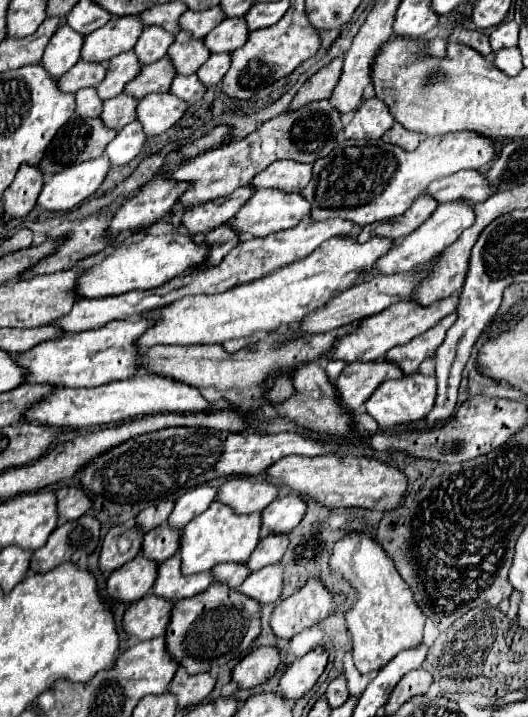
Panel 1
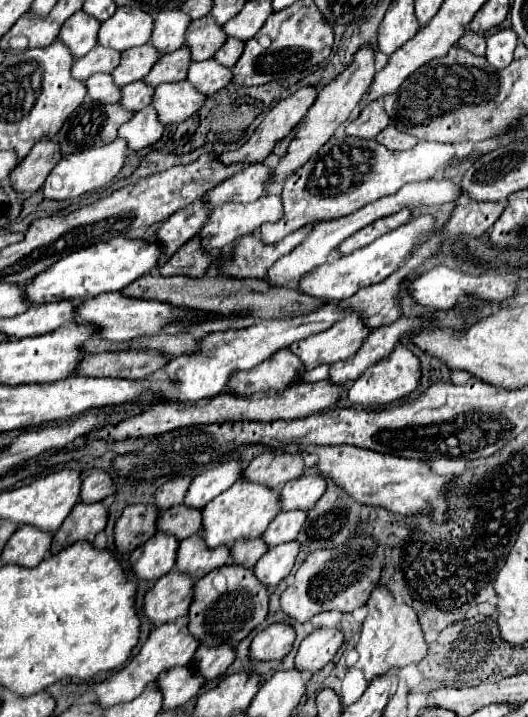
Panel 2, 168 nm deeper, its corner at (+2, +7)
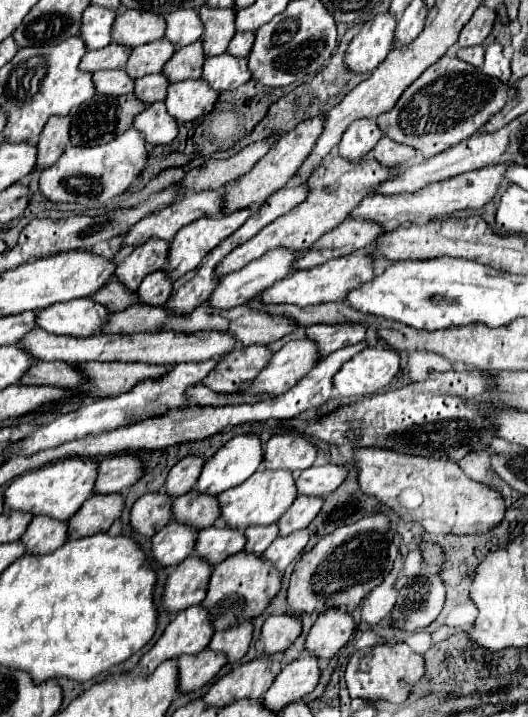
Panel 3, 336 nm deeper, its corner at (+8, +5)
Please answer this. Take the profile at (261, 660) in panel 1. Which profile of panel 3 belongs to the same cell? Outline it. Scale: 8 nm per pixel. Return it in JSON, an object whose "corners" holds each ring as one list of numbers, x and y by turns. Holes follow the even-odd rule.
{"corners":[[288,613,270,615,262,627,262,641,264,641,266,653,274,655,274,653,286,651,300,633,302,633,302,623,298,617]]}

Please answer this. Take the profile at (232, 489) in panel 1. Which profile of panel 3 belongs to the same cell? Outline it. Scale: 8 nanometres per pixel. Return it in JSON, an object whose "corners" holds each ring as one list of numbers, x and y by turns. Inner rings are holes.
{"corners":[[276,433,264,445,264,453,264,467,268,469,304,471,314,463,318,449,300,433]]}

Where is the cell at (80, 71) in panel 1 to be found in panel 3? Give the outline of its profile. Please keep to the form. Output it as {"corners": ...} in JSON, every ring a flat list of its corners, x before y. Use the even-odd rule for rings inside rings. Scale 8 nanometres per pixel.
{"corners":[[110,43,96,51,88,51,82,57,82,69,90,71,90,73,100,71,100,69,120,69,126,65,130,51,132,51,132,47,116,45,116,43]]}

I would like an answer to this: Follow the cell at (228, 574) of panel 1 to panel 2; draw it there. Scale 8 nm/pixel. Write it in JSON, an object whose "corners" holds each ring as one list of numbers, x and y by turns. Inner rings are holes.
{"corners":[[262,539,252,541,236,541,236,545,230,547,230,561,242,565,244,569,252,569,256,561,266,553,266,545]]}

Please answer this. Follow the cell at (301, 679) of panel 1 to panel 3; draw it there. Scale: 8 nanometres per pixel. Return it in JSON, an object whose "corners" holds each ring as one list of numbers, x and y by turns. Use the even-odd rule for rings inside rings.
{"corners":[[338,607,326,609,314,623,306,639,306,651,318,655,320,659,330,659,340,647,348,643,356,629,356,621,348,611]]}

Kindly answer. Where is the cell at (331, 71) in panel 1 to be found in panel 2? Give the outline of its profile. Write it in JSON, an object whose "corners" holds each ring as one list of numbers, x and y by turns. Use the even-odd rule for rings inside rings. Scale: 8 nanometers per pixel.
{"corners":[[304,85,304,87,300,87,296,93,292,93,292,95,288,95,286,99,282,99,282,101,278,101,268,113,266,113,266,117,264,117,264,121,256,127,256,131,254,131,254,135,242,145,242,147,238,147,236,151,228,151,228,153,222,153,220,155,220,161,224,161,226,165,230,165,230,163,236,163,236,161,246,161,246,163,262,163,270,153,272,153,272,149,274,149,274,143,276,141,280,141,280,139,284,139,288,133,290,133,290,129,296,125,296,123,300,123,302,121,302,117,306,115,306,111,312,107,312,103,316,101,316,97,318,97,318,87,314,87,314,85]]}

